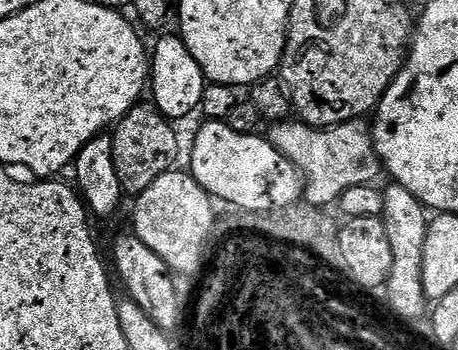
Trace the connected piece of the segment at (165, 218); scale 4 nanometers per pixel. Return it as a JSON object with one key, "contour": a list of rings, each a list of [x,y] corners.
{"contour":[[[172,171],[149,183],[149,187],[145,187],[145,191],[138,194],[134,201],[133,233],[161,257],[172,274],[198,278],[213,253],[211,240],[215,237],[217,205],[211,194],[205,191],[205,187],[201,187],[201,183],[197,183],[190,172]]]}

